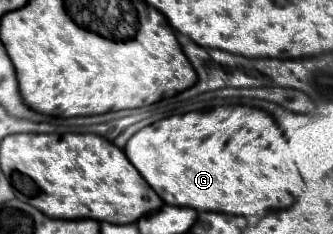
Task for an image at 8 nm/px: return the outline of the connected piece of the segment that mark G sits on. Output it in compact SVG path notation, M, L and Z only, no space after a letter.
M246 105L166 117L132 135L124 153L158 197L176 207L252 217L290 207L302 189L282 129L272 115Z

